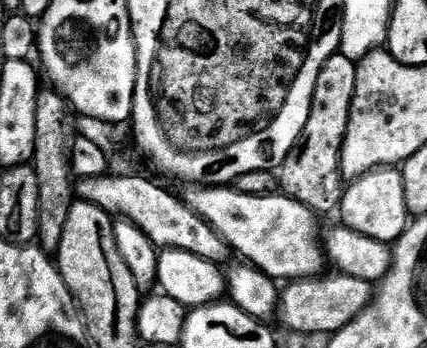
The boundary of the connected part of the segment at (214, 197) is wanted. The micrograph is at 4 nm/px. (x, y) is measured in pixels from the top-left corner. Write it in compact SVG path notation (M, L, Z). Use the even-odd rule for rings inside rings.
M189 184L184 187L183 201L196 212L200 218L207 220L215 232L229 245L234 255L242 254L246 263L252 264L258 270L262 270L267 276L275 280L292 280L295 278L311 278L322 273L327 266L327 258L323 253L322 245L317 242L317 222L312 210L308 210L303 204L299 204L293 198L288 198L283 193L264 194L263 196L251 196L239 192L228 185L207 186L204 184Z

